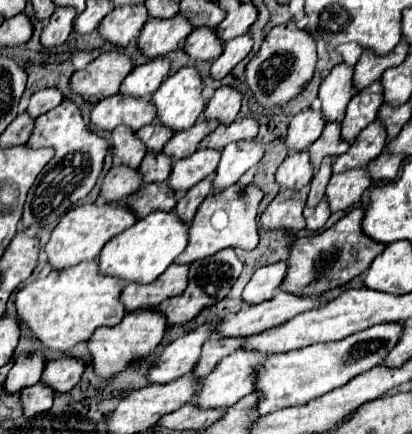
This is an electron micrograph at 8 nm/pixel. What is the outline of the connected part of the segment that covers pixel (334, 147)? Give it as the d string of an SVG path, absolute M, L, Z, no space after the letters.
M328 122L322 136L308 148L310 158L312 158L312 166L316 170L318 170L324 156L340 156L350 148L350 144L340 138L340 128L342 128L340 122Z

